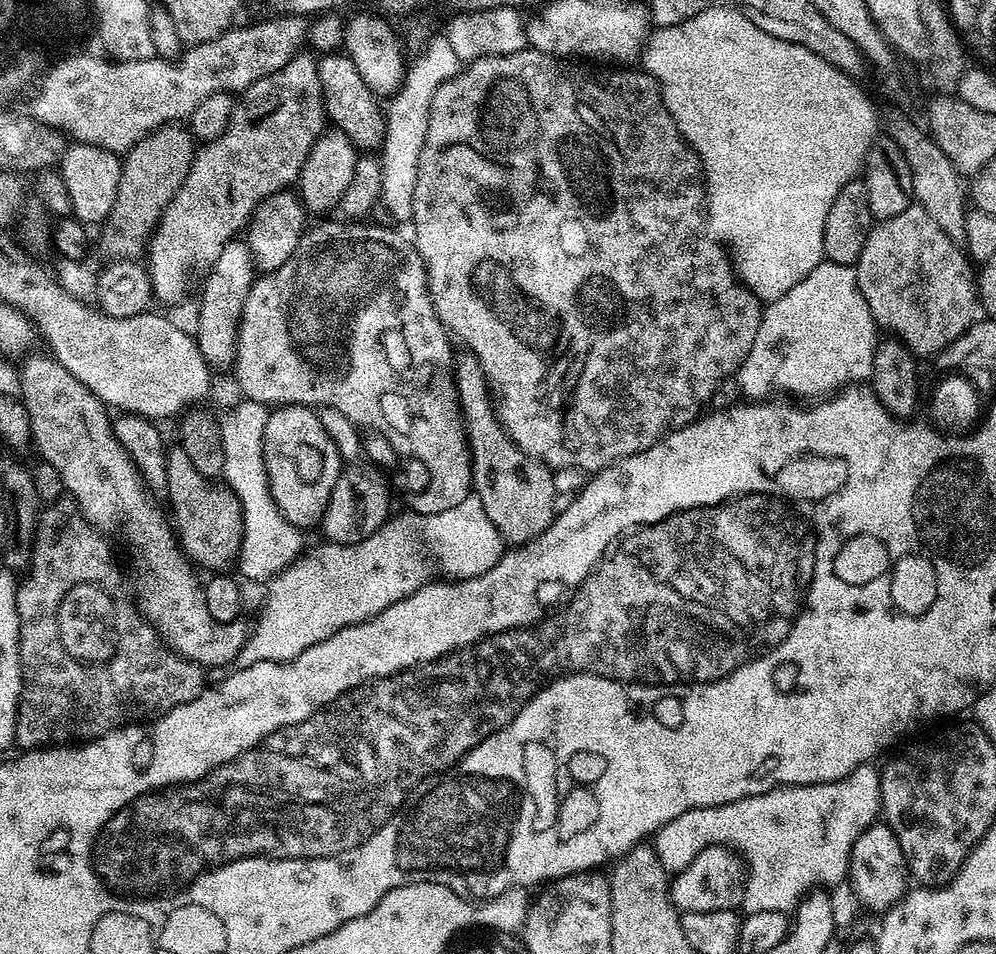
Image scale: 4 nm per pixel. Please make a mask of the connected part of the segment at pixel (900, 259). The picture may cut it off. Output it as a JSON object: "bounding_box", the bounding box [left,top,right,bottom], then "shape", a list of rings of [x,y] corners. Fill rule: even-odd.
{"bounding_box":[854,204,976,358],"shape":[[[911,204],[902,214],[896,214],[892,218],[879,220],[873,225],[871,231],[867,234],[865,245],[862,246],[862,253],[860,253],[854,265],[855,276],[858,278],[858,288],[861,290],[863,298],[865,298],[867,306],[870,307],[877,327],[880,327],[883,331],[884,329],[890,331],[887,333],[890,333],[900,343],[904,344],[908,348],[908,351],[917,358],[923,358],[923,356],[935,358],[939,356],[940,351],[947,344],[953,344],[964,333],[965,329],[973,323],[975,317],[974,308],[976,312],[976,280],[973,270],[972,272],[970,270],[971,263],[967,255],[963,252],[963,249],[958,244],[956,246],[942,228],[943,225],[932,218],[930,214],[926,214],[923,207],[919,204]]]}

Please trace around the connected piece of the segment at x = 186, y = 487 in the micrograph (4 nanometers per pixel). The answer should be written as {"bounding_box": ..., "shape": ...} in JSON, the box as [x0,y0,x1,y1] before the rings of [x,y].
{"bounding_box":[162,446,244,570],"shape":[[[178,446],[166,452],[168,465],[162,474],[162,480],[168,483],[168,504],[172,507],[170,520],[174,525],[174,535],[189,561],[193,565],[201,564],[208,570],[228,570],[237,563],[244,523],[238,498],[223,483],[206,479],[186,458],[186,450]]]}

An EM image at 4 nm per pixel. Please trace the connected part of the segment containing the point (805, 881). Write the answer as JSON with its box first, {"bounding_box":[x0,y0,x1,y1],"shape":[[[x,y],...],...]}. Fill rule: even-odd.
{"bounding_box":[654,764,880,914],"shape":[[[863,764],[862,766],[858,766],[858,770],[846,774],[846,778],[838,778],[834,782],[822,782],[821,784],[783,784],[782,787],[770,790],[766,794],[743,796],[740,800],[735,800],[722,806],[710,806],[709,808],[690,810],[686,814],[678,814],[678,818],[674,818],[674,822],[666,822],[666,826],[662,826],[655,832],[654,847],[660,859],[661,866],[669,874],[686,870],[686,866],[690,866],[690,862],[694,862],[694,858],[698,854],[702,854],[702,850],[706,850],[710,846],[731,848],[733,852],[739,854],[745,861],[752,860],[752,868],[750,864],[750,875],[744,881],[743,907],[746,906],[749,913],[756,911],[780,911],[788,914],[797,908],[801,900],[809,892],[819,889],[821,886],[828,886],[824,884],[840,884],[848,880],[848,859],[852,857],[852,847],[858,842],[858,838],[867,828],[877,823],[880,815],[880,772],[872,764]]]}

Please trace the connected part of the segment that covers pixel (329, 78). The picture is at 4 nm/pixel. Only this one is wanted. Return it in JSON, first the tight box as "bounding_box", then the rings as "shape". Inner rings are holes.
{"bounding_box":[318,54,385,150],"shape":[[[347,54],[321,55],[318,60],[318,82],[322,86],[327,119],[335,128],[346,134],[357,150],[379,149],[384,138],[385,109],[370,86],[362,82],[362,74],[358,74],[350,57]]]}

